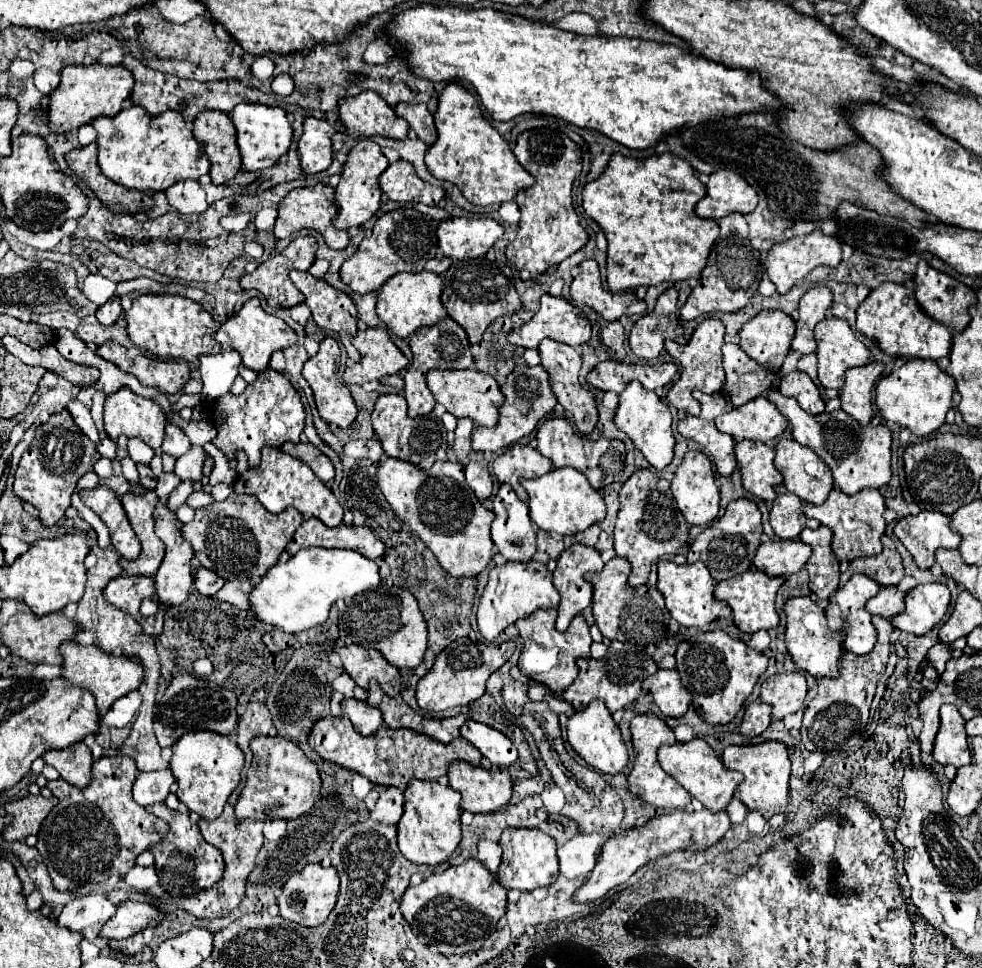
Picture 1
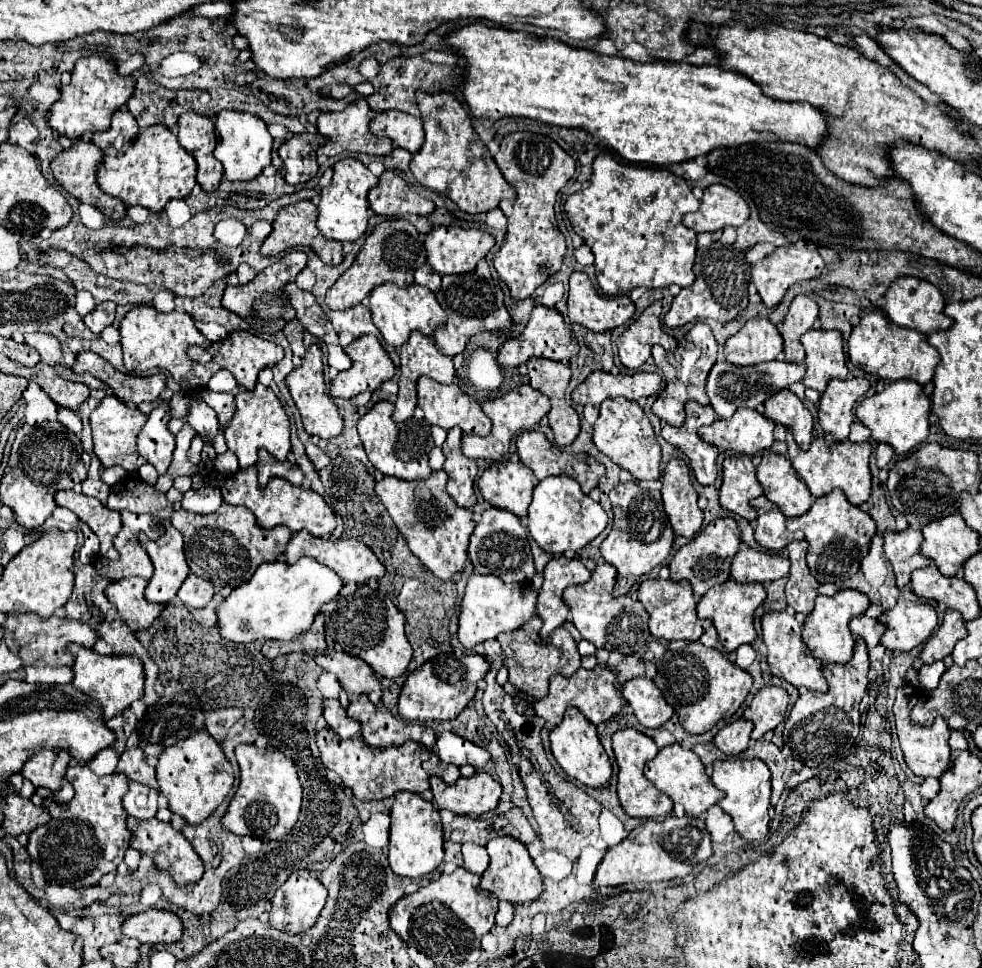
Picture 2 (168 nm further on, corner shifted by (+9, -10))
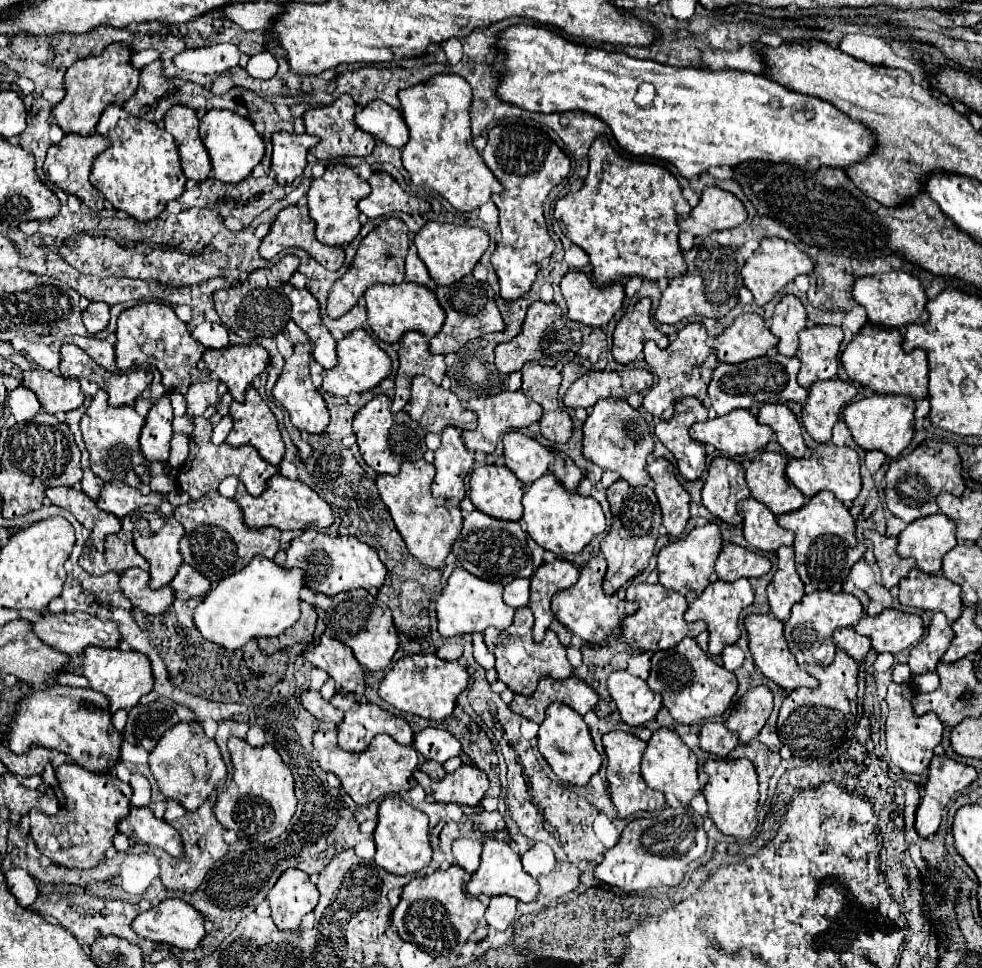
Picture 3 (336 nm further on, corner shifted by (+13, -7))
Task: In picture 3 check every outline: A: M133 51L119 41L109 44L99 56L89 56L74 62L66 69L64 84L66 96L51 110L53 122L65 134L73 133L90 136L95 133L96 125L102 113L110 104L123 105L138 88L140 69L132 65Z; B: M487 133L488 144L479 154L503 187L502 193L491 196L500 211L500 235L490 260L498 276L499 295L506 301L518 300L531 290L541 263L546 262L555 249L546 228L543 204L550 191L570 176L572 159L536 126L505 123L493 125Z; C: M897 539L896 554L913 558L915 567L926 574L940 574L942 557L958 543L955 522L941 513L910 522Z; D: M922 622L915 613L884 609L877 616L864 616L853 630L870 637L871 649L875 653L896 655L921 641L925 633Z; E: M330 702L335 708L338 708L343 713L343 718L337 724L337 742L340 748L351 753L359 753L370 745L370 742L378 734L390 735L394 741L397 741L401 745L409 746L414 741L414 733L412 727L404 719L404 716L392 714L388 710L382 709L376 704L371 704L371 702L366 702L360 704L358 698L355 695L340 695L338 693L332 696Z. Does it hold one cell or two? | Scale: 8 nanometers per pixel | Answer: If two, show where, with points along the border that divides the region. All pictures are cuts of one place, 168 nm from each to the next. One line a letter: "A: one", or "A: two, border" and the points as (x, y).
A: one
B: one
C: one
D: one
E: one

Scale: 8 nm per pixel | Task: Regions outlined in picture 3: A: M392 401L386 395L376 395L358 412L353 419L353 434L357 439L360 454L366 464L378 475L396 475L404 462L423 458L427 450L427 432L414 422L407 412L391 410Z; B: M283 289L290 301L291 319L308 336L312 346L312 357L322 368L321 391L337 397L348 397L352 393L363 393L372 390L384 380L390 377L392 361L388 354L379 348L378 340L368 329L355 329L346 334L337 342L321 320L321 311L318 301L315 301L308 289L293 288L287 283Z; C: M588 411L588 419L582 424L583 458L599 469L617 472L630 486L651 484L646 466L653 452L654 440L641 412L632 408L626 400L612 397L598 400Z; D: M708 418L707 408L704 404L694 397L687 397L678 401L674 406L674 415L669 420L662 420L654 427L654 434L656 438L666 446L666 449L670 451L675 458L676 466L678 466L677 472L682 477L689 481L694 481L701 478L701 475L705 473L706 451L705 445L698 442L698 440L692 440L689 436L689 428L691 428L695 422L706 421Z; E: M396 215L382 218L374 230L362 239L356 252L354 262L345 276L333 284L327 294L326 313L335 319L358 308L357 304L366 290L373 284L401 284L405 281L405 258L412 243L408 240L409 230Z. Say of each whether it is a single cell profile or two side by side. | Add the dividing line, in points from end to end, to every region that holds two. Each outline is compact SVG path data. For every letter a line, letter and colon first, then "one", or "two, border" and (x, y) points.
A: one
B: two, border (337, 342), (337, 362), (332, 367), (325, 369)
C: one
D: one
E: one

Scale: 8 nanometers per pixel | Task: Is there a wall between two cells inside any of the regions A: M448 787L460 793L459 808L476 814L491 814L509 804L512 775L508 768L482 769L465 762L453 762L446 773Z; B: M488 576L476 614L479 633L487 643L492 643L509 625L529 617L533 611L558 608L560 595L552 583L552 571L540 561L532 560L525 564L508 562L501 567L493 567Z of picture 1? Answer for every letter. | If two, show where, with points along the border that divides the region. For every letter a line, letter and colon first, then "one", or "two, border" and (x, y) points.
A: one
B: one

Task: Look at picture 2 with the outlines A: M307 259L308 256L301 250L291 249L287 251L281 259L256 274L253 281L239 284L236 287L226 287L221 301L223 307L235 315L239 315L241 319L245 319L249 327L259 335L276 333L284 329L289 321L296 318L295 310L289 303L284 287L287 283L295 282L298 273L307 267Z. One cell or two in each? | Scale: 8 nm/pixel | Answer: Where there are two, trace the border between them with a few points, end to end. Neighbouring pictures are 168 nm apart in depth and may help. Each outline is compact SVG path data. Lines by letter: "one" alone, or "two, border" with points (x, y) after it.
A: one

